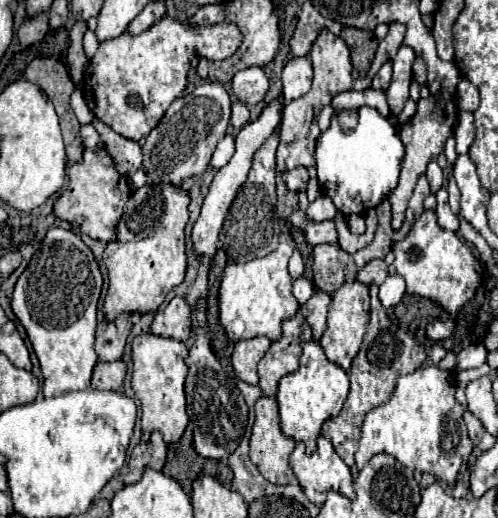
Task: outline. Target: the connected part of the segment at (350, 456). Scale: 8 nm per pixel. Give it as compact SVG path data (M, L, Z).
M372 285L370 287L370 299L372 299L372 319L368 325L368 333L364 337L364 343L358 351L358 355L352 361L350 367L350 393L348 399L340 411L338 417L328 419L323 424L321 435L328 437L328 441L334 445L336 453L346 461L348 467L354 467L354 451L358 449L358 439L360 439L360 427L364 421L364 415L374 409L384 405L394 389L396 389L396 379L404 373L414 373L418 367L422 367L422 363L426 361L426 351L422 345L418 345L414 341L414 337L402 329L400 325L396 325L380 307L378 301L378 287Z

